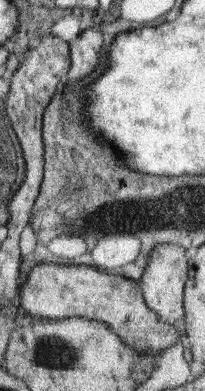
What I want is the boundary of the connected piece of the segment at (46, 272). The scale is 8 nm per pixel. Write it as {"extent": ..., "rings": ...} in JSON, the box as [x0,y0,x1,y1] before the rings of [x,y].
{"extent":[17,263,186,354],"rings":[[[40,263],[30,271],[28,278],[19,282],[17,300],[34,319],[64,319],[81,317],[106,324],[134,350],[157,354],[179,340],[186,339],[181,326],[170,326],[158,316],[143,299],[140,284],[120,275],[109,275],[90,266],[54,265]]]}

